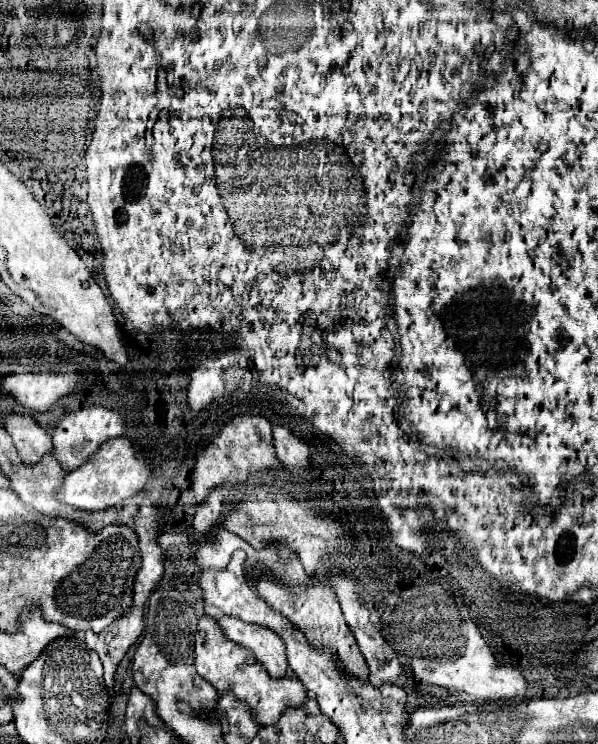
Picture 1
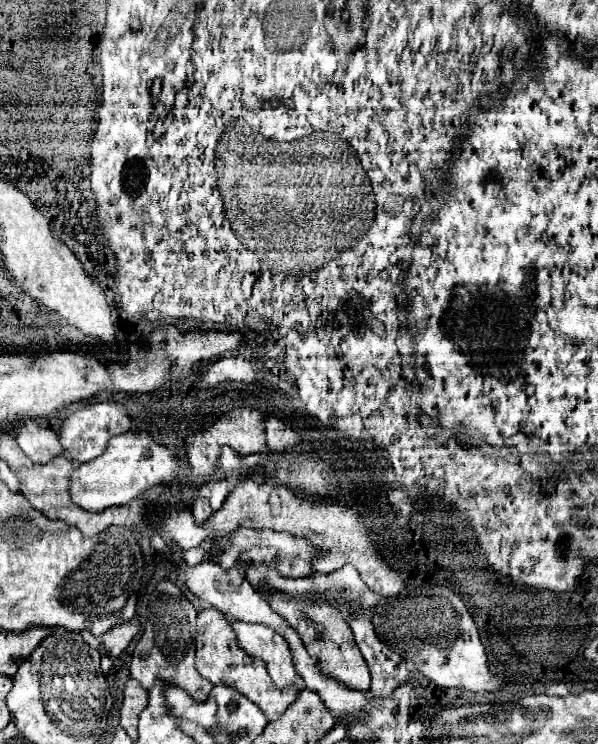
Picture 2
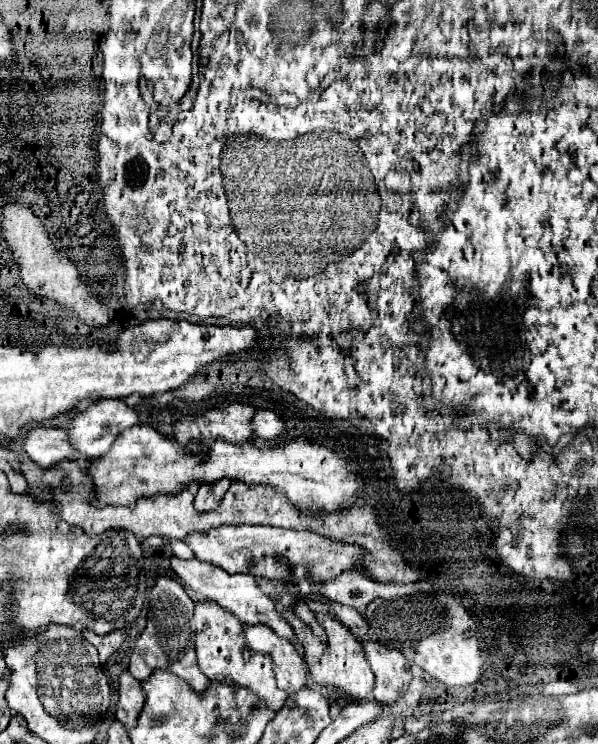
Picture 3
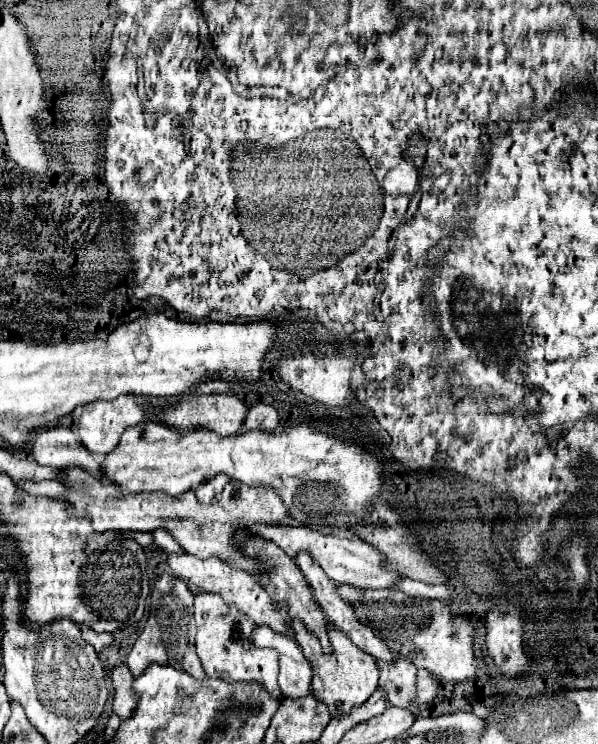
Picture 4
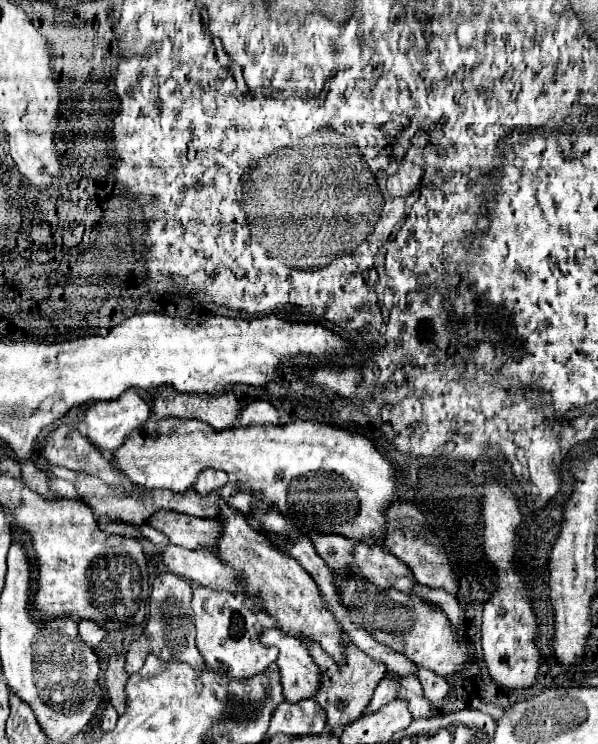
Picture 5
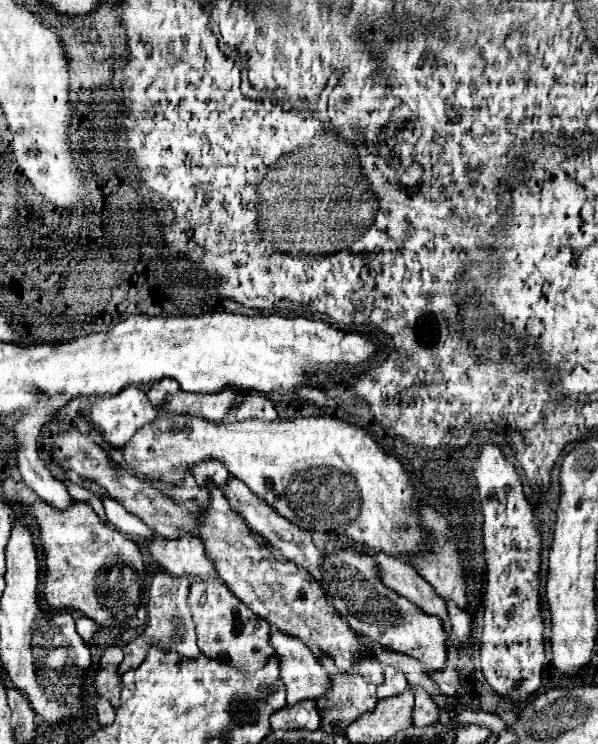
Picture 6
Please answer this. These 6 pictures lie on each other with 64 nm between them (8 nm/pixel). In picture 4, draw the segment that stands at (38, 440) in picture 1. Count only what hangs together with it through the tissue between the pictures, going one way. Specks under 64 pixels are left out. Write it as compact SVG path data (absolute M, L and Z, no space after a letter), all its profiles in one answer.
M64 426L42 428L40 434L36 434L36 438L32 440L30 452L40 466L50 466L58 470L76 464L90 472L92 476L100 478L100 468L94 462L96 458L86 448L80 448L80 442L76 440L76 434L70 428Z

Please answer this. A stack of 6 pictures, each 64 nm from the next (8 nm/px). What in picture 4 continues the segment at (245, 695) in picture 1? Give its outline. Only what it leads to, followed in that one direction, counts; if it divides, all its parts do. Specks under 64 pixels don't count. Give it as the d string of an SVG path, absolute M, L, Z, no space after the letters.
M198 594L194 600L194 622L198 628L196 634L196 652L202 662L206 676L214 678L218 674L226 674L226 678L234 682L258 682L270 692L272 698L280 698L280 688L276 684L278 676L278 656L276 650L264 650L250 644L250 638L244 638L244 628L232 628L232 636L236 644L230 644L230 606L220 600L220 596L212 594Z

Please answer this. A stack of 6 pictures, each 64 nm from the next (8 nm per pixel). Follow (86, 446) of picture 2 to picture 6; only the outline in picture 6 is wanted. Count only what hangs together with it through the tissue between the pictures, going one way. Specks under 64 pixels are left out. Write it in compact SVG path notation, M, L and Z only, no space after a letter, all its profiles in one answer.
M124 388L120 396L102 396L90 408L90 422L110 448L124 448L138 428L158 416L140 388Z

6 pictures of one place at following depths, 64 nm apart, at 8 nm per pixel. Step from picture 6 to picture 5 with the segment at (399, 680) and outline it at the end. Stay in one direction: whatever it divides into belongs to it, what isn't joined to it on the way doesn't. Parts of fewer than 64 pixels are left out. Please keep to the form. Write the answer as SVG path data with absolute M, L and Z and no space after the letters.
M384 678L384 680L378 684L378 688L376 688L376 692L374 692L374 696L372 696L368 708L362 712L362 716L368 716L368 714L380 710L382 706L386 706L388 702L392 702L394 698L396 698L396 680Z

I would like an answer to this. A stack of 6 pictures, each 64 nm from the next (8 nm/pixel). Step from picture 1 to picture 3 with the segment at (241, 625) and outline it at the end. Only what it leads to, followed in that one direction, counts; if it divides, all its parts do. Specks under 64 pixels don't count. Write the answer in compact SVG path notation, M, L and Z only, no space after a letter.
M244 624L246 648L268 654L274 662L274 676L280 690L294 694L308 684L308 666L292 642L274 634L266 624Z

